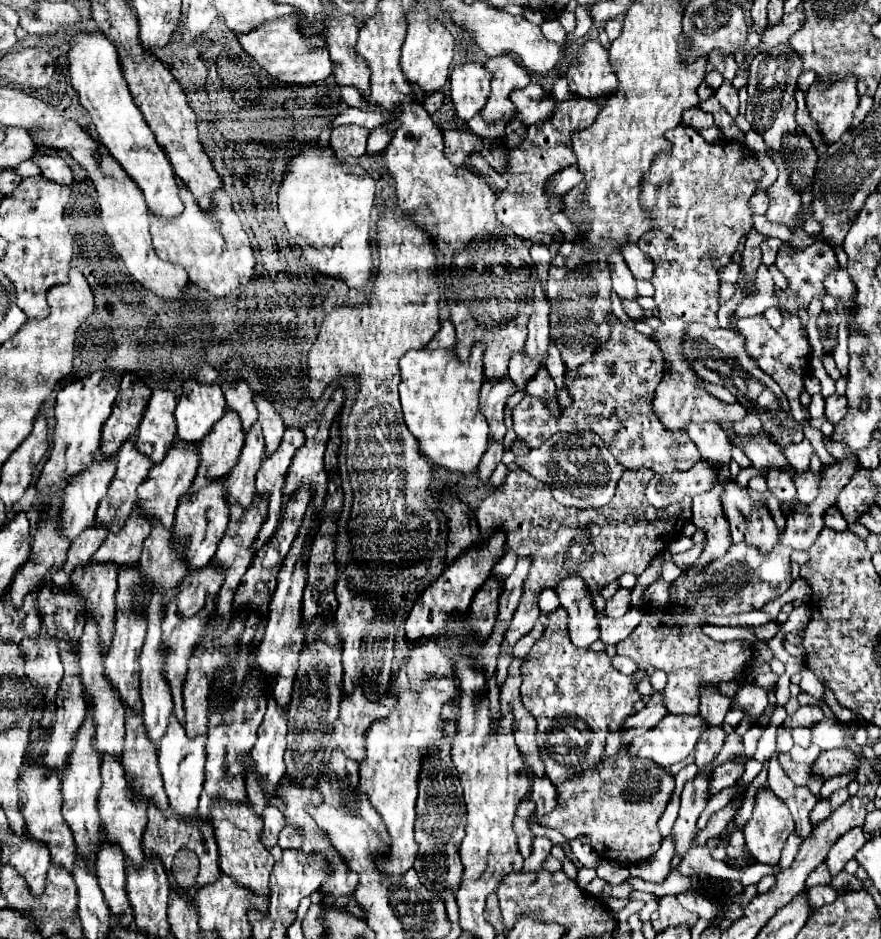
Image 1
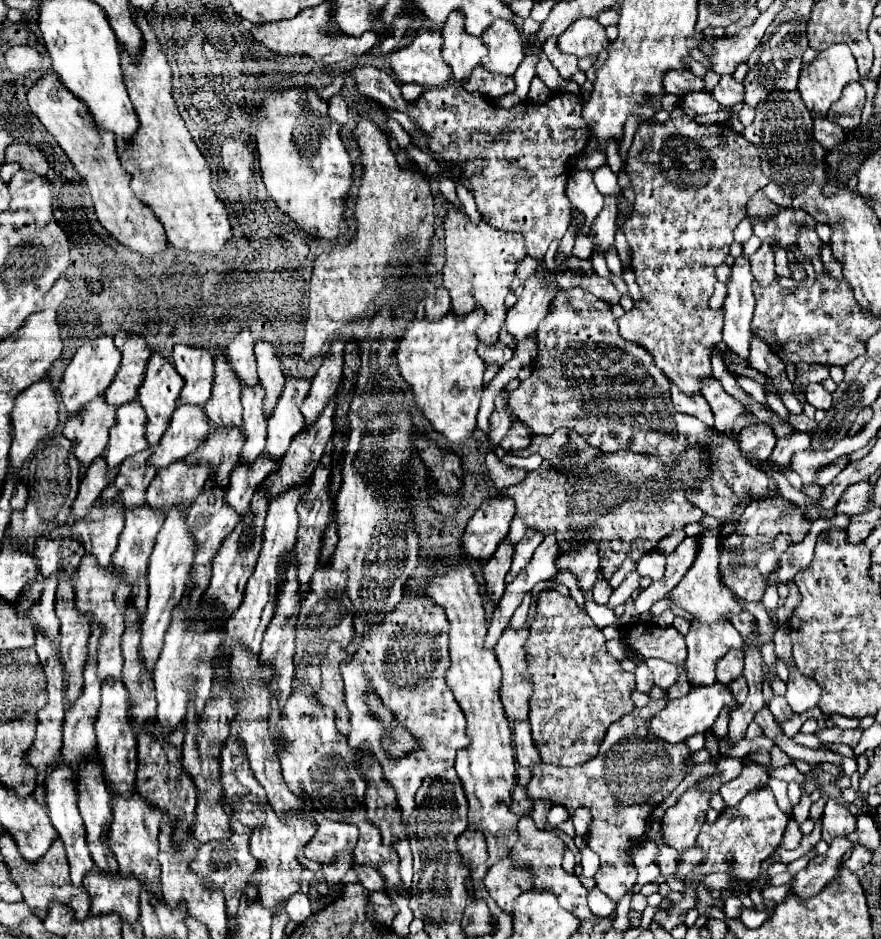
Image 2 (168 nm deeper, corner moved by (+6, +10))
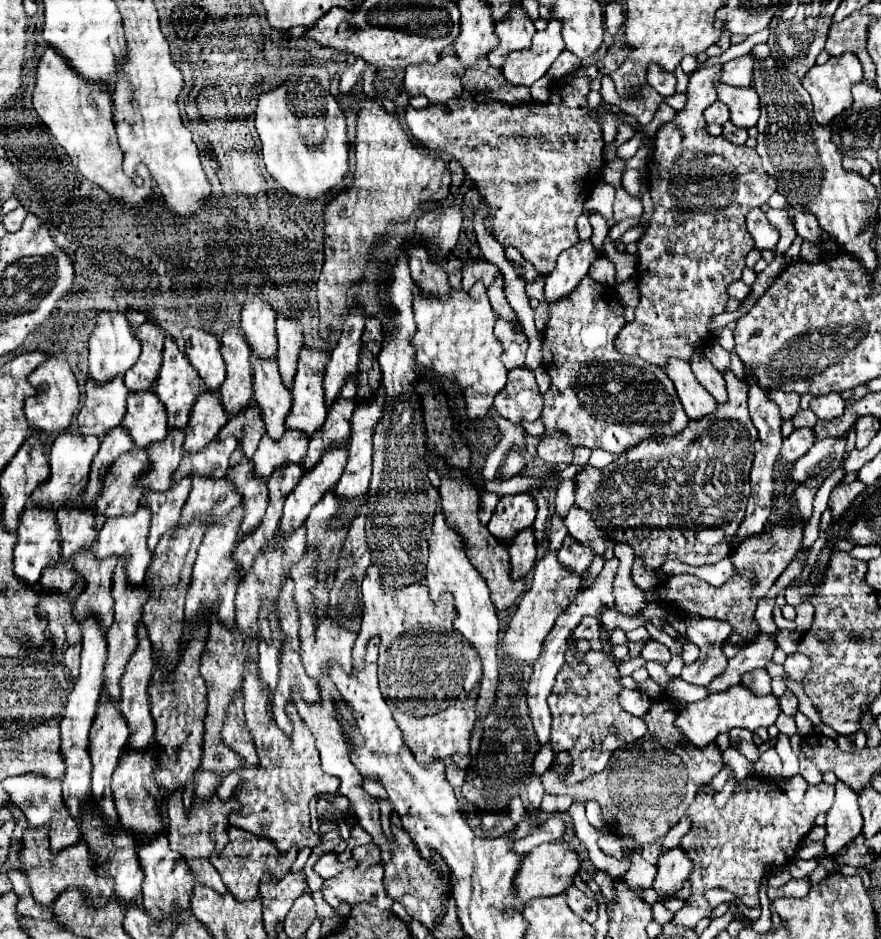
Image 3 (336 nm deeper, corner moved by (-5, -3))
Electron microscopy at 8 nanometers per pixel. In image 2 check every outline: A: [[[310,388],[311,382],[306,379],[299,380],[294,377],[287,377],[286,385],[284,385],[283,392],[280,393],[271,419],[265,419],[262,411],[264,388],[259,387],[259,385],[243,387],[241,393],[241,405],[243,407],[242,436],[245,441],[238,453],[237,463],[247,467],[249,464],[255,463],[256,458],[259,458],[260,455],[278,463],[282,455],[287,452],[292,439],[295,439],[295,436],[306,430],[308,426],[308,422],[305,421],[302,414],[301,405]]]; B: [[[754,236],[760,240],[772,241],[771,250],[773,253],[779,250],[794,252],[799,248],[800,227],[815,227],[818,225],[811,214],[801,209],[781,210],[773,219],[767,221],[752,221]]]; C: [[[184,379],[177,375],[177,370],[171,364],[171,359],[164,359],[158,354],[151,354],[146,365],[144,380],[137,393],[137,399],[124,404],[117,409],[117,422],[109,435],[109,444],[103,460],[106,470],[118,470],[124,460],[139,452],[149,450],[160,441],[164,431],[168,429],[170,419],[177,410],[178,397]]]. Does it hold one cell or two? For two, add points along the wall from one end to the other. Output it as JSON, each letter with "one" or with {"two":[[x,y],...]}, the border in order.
{"A":{"two":[[267,419],[266,436],[264,447],[260,451],[261,454]]},"B":"one","C":{"two":[[137,399],[144,413],[144,439],[150,447]]}}

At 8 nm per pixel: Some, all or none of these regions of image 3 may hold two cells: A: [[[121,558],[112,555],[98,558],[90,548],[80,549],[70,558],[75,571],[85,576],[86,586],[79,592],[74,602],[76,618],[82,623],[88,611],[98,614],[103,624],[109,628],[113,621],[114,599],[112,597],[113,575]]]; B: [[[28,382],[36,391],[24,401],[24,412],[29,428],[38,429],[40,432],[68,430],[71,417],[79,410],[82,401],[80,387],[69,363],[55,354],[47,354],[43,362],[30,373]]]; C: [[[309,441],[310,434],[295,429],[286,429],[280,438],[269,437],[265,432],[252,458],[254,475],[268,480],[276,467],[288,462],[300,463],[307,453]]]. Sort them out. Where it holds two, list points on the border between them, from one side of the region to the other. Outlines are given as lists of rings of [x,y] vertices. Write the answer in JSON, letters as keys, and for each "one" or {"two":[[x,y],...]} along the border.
{"A":"one","B":"one","C":"one"}

